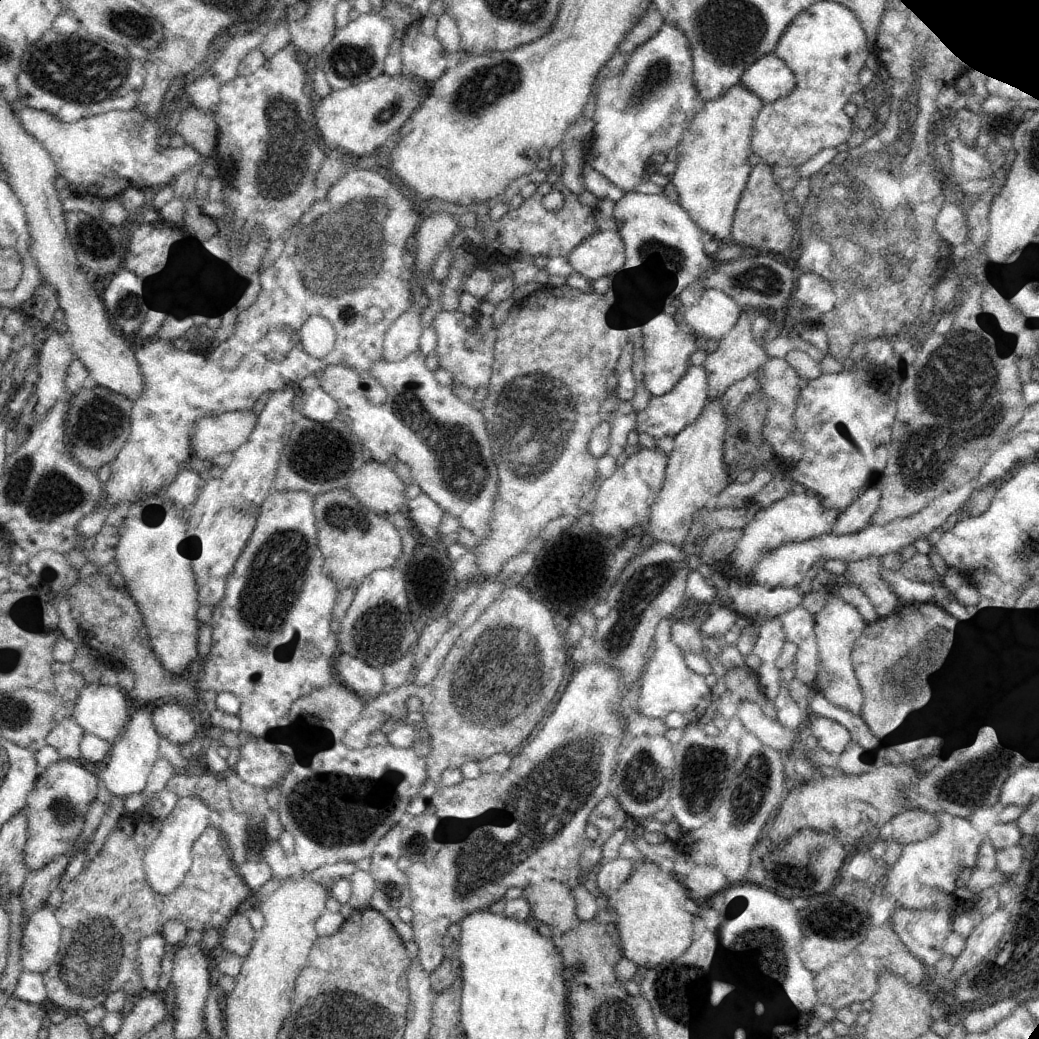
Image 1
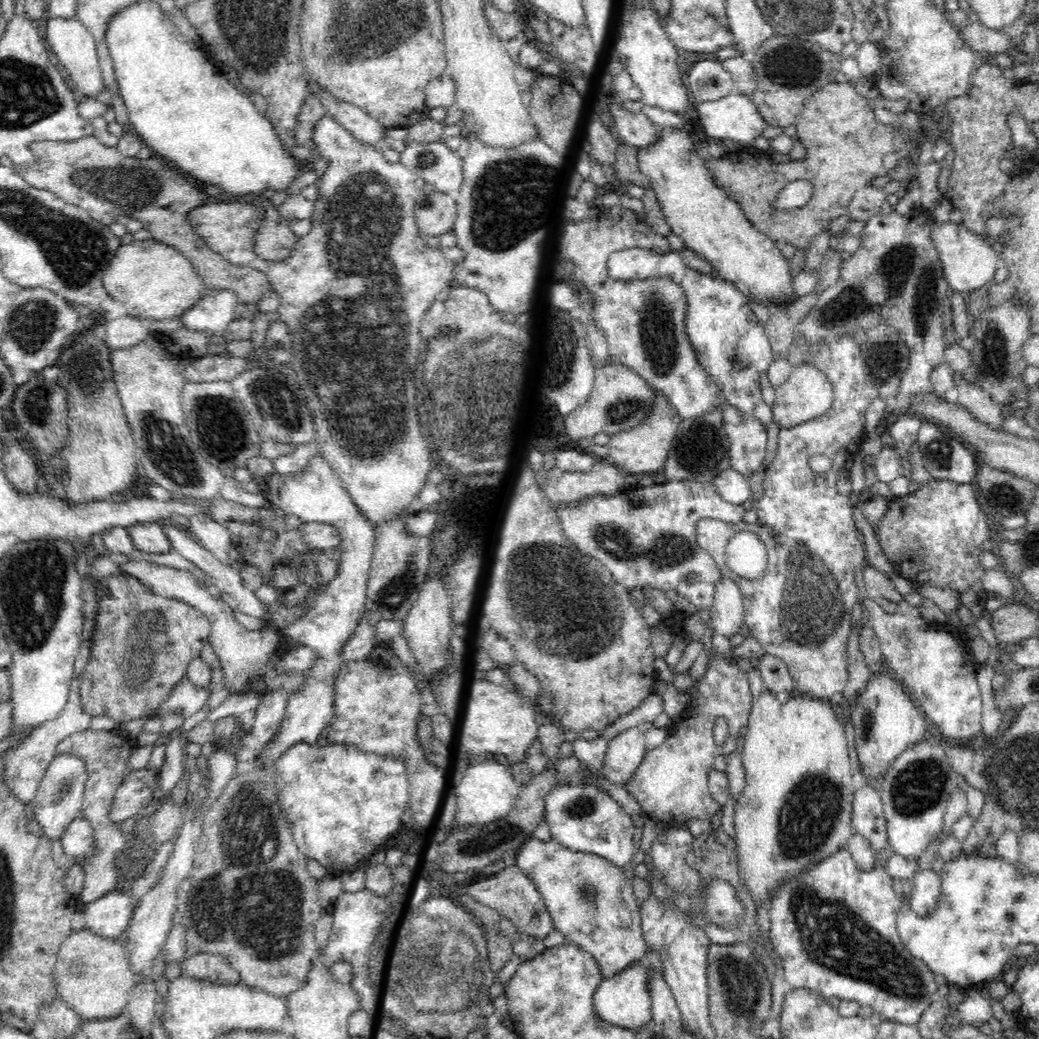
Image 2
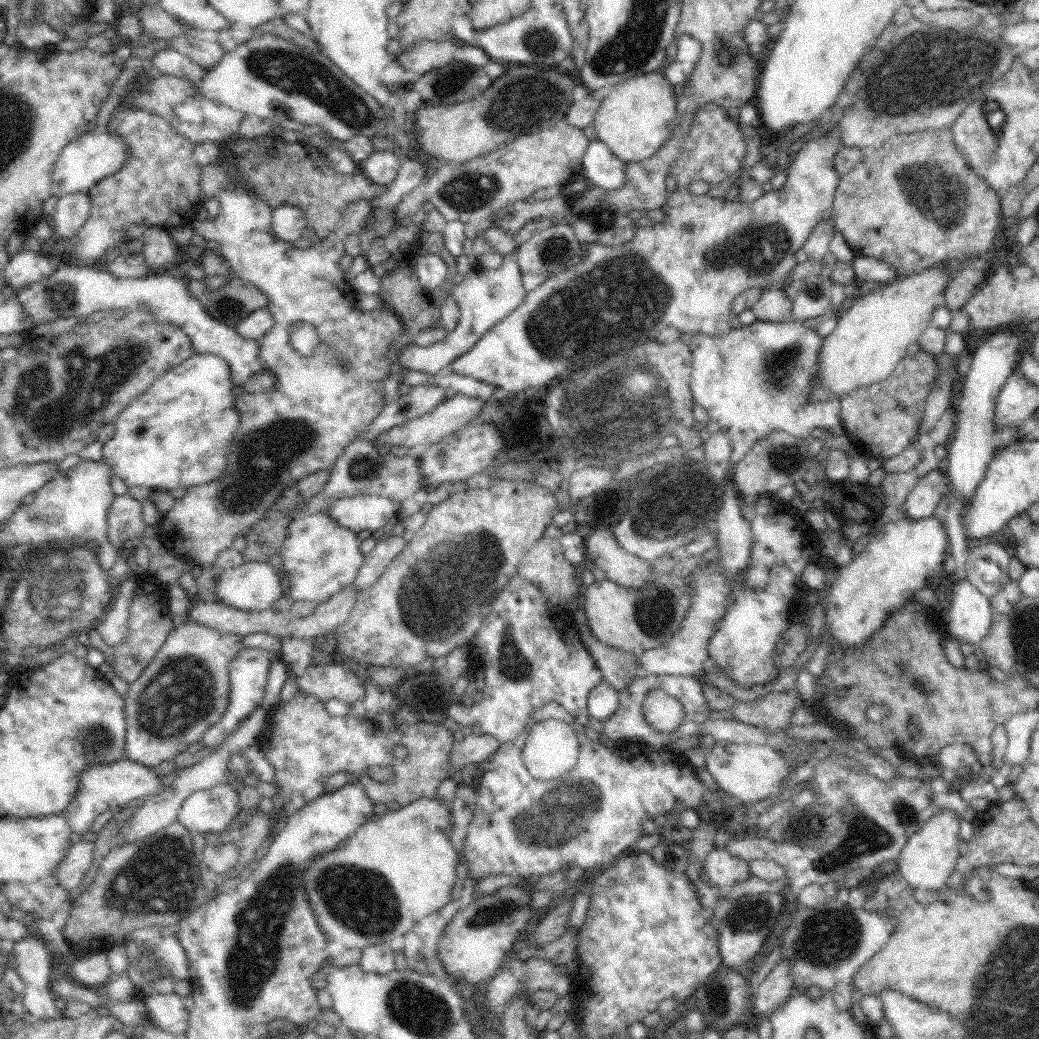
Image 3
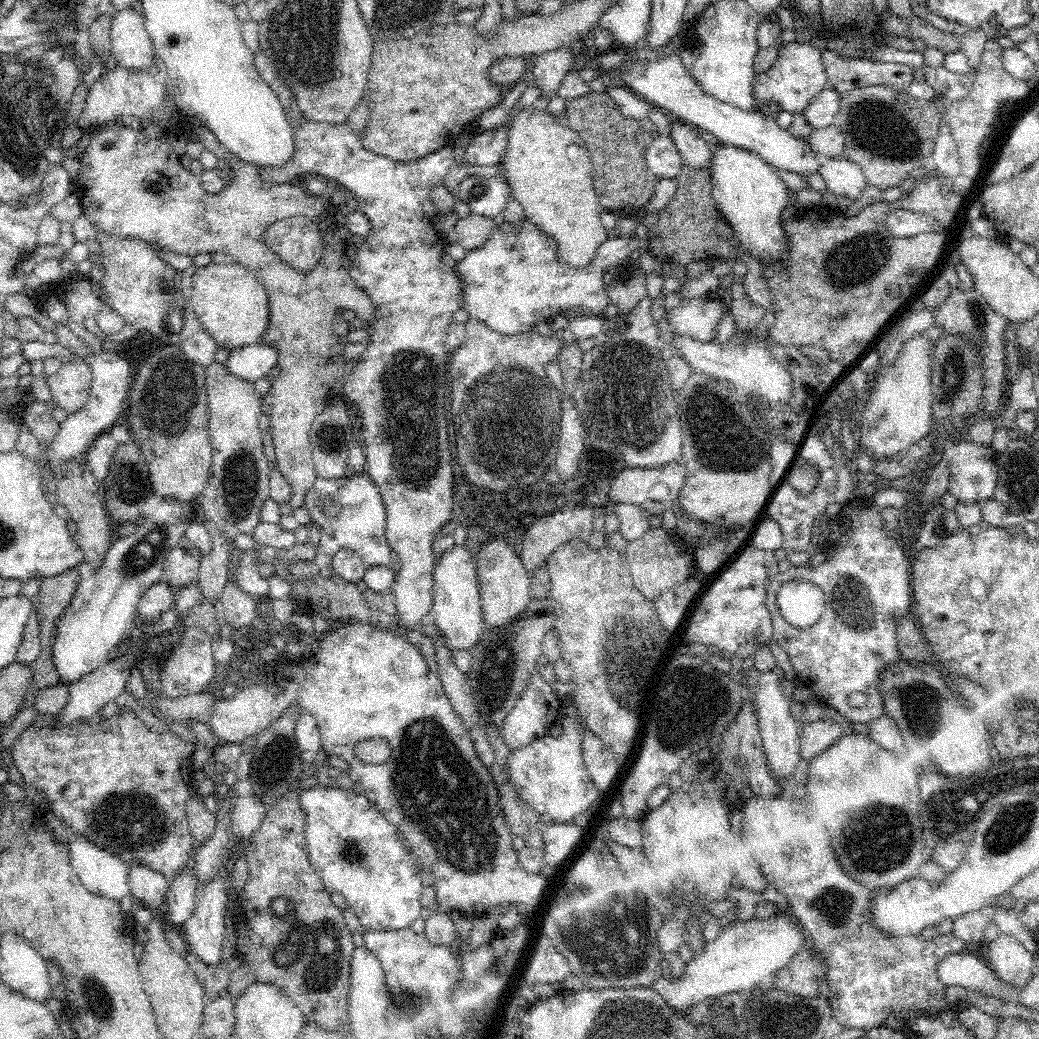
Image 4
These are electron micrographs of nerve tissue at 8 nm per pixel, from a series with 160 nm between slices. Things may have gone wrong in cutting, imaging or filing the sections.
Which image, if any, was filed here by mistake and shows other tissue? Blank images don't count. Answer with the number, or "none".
none

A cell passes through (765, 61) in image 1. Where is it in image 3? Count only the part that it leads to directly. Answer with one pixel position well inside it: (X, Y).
(103, 787)

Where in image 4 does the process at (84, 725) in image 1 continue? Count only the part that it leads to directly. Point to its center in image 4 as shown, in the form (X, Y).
(846, 180)

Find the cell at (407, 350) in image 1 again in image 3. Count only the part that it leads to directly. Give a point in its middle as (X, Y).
(476, 749)

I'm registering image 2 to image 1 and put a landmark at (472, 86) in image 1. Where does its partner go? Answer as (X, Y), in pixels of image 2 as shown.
(815, 830)

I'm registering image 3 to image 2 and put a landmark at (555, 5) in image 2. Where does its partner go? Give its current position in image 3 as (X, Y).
(995, 351)

